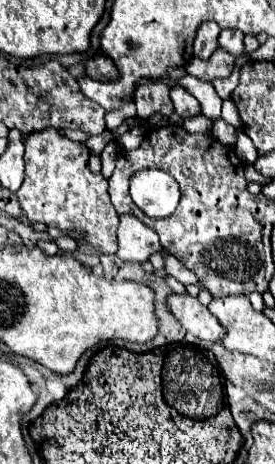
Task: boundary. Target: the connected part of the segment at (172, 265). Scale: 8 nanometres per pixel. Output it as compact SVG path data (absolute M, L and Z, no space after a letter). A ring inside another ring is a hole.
M165 249L161 251L161 255L163 255L163 259L165 259L165 273L169 275L169 277L175 277L179 283L183 283L183 285L189 285L189 283L193 283L193 285L199 285L199 279L195 277L195 273L191 273L191 271L187 271L187 267L181 263L181 261L177 261L175 257L171 257Z

